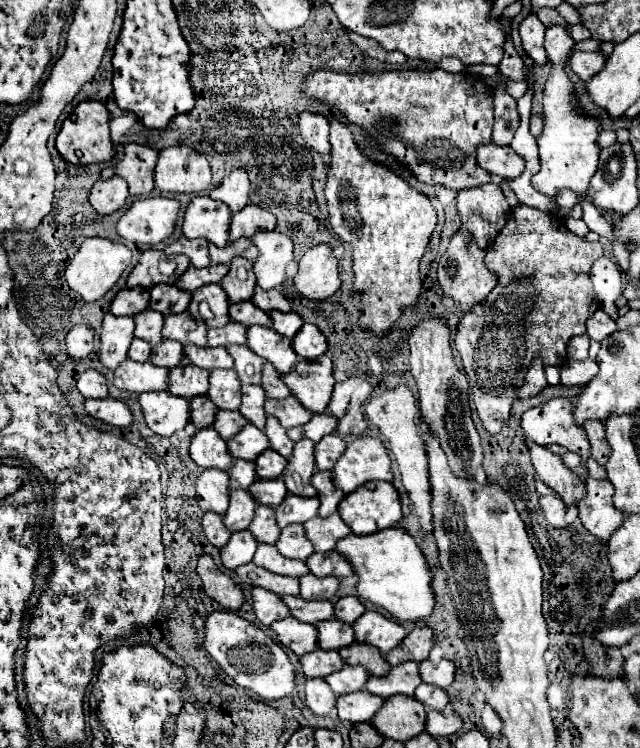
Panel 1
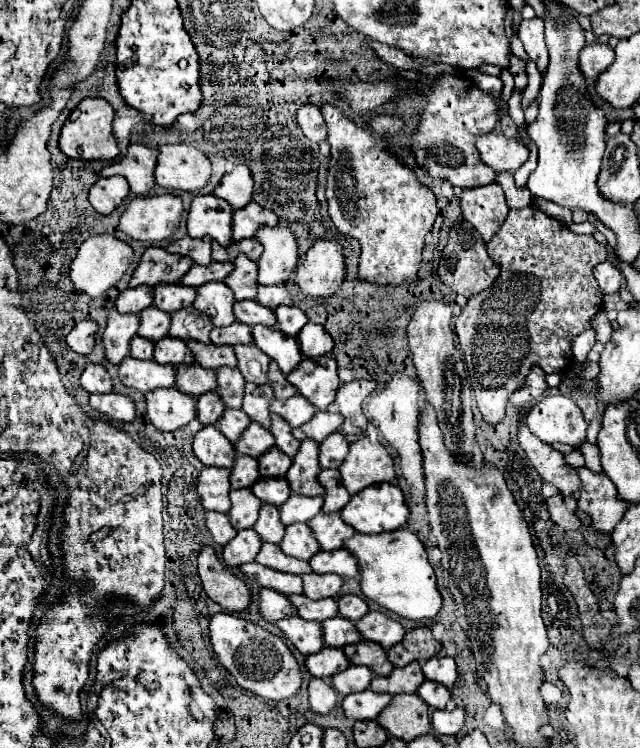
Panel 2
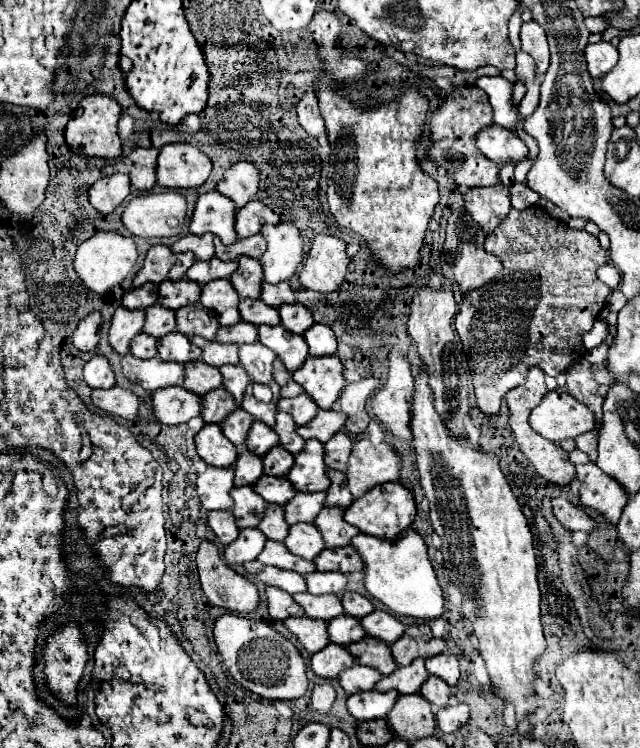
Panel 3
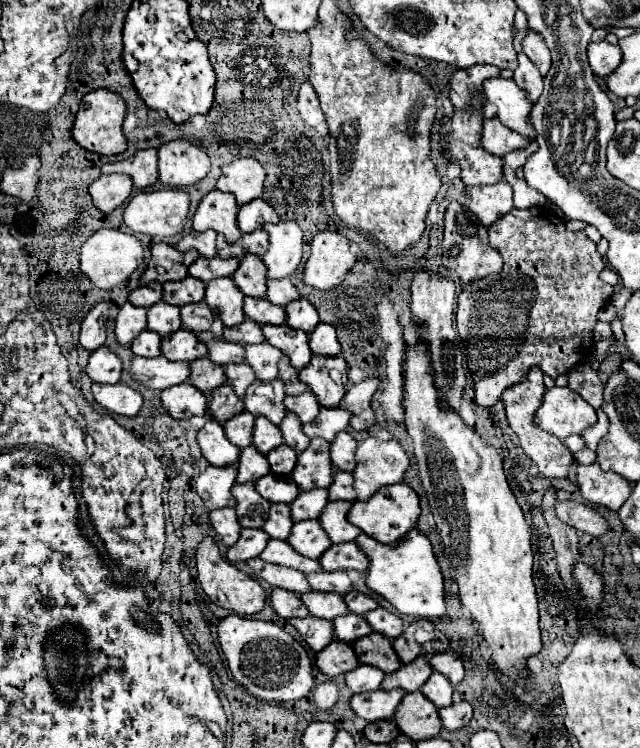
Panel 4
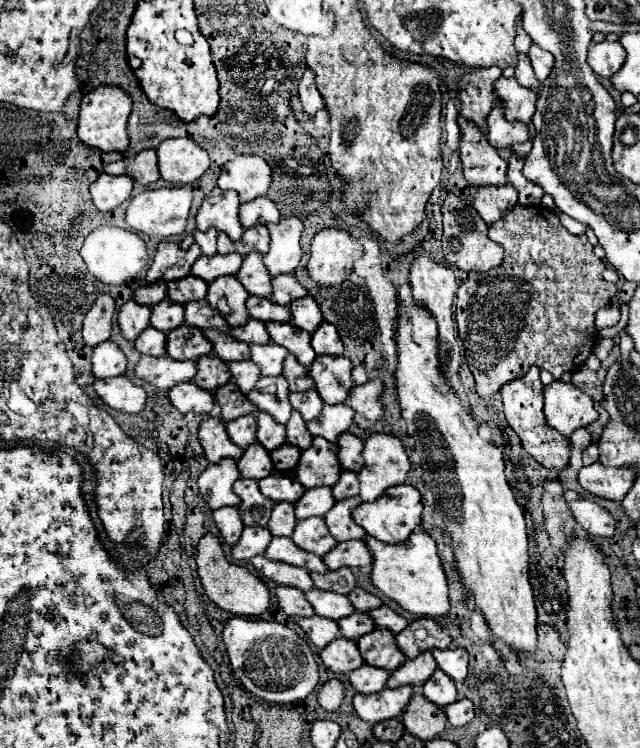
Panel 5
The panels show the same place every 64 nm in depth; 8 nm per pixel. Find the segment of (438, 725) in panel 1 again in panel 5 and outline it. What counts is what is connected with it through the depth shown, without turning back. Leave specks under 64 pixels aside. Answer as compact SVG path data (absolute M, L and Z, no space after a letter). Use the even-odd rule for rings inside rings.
M462 698L462 700L456 700L454 704L448 704L444 708L444 712L452 726L464 726L474 718L474 704L472 704L472 700Z

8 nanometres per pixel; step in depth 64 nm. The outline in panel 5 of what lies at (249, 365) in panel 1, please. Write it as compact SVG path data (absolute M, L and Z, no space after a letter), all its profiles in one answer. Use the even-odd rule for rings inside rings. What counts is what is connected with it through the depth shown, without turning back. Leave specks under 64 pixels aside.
M252 344L252 362L256 362L262 370L262 376L280 376L282 368L284 368L284 356L288 354L288 350L280 348L278 344Z

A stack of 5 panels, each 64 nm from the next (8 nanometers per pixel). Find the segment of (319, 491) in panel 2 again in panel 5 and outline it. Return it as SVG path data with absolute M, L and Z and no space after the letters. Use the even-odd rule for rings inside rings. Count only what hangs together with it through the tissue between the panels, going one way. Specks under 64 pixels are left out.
M316 436L312 446L302 452L296 466L296 476L304 488L334 486L340 478L342 466L338 460L338 446Z

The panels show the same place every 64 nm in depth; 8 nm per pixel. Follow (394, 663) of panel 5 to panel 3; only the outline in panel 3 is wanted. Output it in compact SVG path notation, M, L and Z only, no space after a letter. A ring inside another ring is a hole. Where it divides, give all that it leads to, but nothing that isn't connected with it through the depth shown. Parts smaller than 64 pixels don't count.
M366 636L364 640L358 640L348 646L350 654L358 660L358 664L372 666L380 670L380 674L392 674L396 670L396 660L392 660L390 646L382 640L372 640L372 636Z

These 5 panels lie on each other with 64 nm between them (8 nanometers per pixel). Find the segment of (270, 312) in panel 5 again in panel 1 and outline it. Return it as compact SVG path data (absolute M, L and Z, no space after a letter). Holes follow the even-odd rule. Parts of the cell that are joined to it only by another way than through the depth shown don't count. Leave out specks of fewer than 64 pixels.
M250 300L248 302L240 302L240 304L230 304L230 318L238 324L244 326L272 326L272 318L268 312L260 312L260 308L256 308Z

